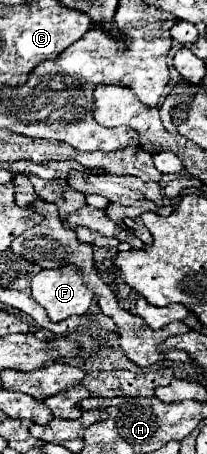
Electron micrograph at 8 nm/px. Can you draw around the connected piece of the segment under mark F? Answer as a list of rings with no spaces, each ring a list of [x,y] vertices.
[[[68,264],[38,272],[32,280],[32,298],[46,310],[52,322],[62,322],[86,314],[94,292],[82,280],[78,266]]]

